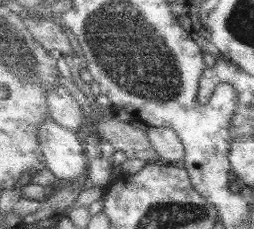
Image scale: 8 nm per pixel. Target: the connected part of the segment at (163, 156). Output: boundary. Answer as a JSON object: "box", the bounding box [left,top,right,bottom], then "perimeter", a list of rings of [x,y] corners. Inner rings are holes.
{"box":[146,126,185,166],"perimeter":[[[148,126],[146,134],[160,163],[169,166],[182,163],[185,151],[179,136],[172,129]]]}

